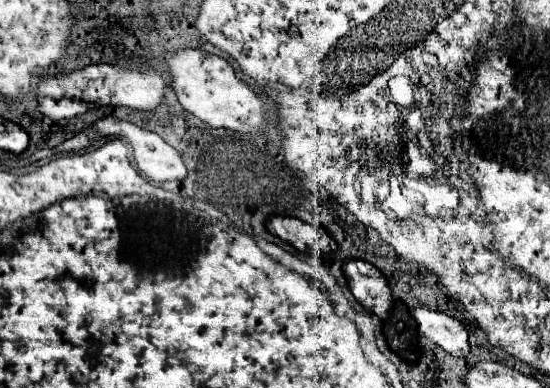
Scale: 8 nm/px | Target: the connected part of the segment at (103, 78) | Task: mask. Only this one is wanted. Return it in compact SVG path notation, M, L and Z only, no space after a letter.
M88 65L70 73L46 75L38 85L38 109L52 121L82 115L94 107L124 105L140 111L156 109L164 101L166 81L156 71L120 69L116 65Z

